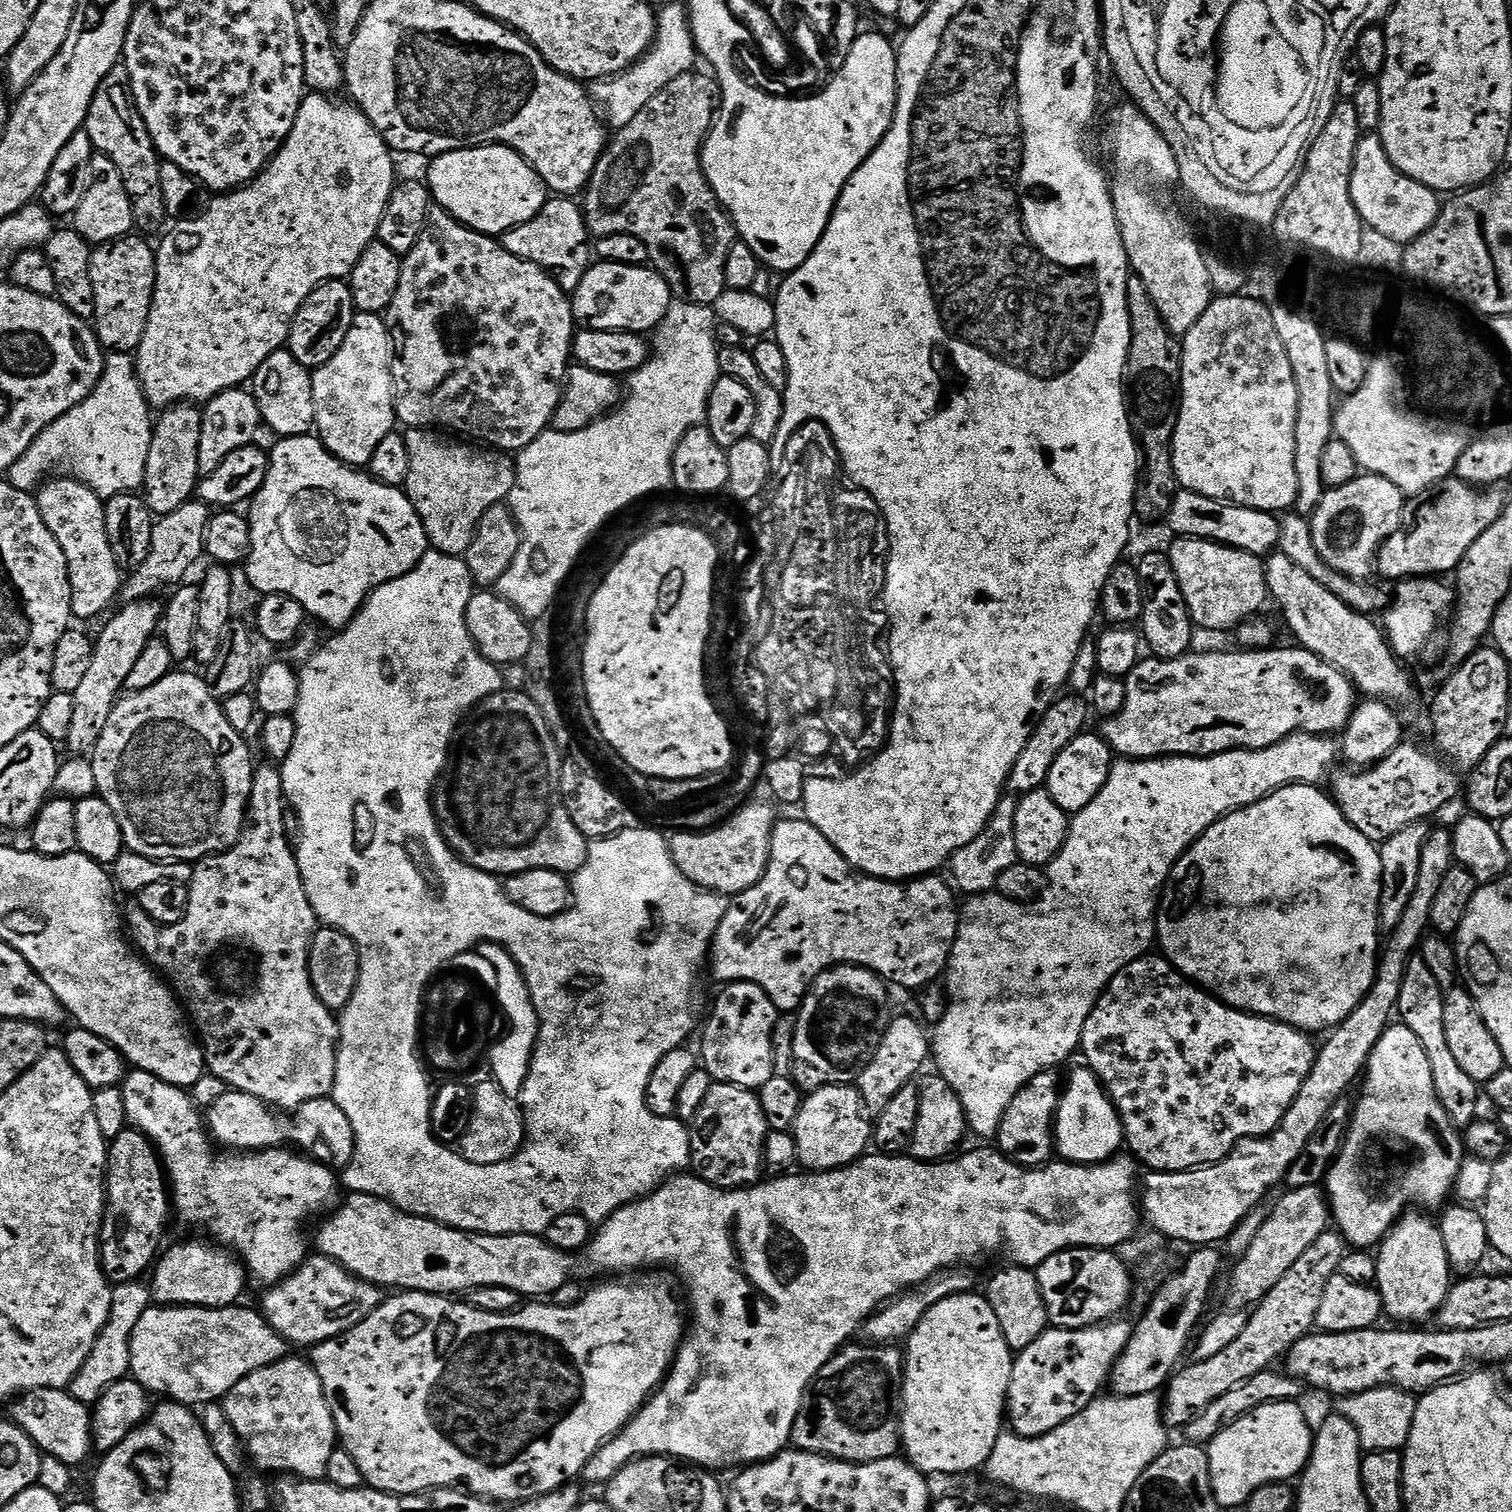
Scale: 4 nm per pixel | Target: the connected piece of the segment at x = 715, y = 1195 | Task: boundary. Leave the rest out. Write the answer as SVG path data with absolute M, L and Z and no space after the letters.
M976 1148L973 1152L961 1151L955 1158L939 1162L913 1160L908 1154L868 1154L856 1163L847 1164L845 1168L836 1168L832 1172L814 1172L803 1174L804 1176L780 1174L777 1175L780 1176L777 1180L765 1179L750 1188L716 1188L698 1175L677 1174L669 1176L660 1187L654 1189L651 1196L643 1196L640 1200L630 1202L610 1214L610 1218L606 1218L604 1223L599 1225L586 1249L589 1270L612 1272L608 1274L636 1274L641 1270L655 1269L652 1268L655 1264L669 1264L670 1267L676 1268L685 1290L688 1291L690 1323L663 1384L644 1401L644 1405L637 1410L626 1427L615 1438L602 1445L594 1454L594 1458L590 1458L582 1473L583 1479L588 1479L592 1484L600 1484L599 1486L607 1485L608 1480L614 1478L618 1470L622 1470L622 1466L640 1456L675 1456L681 1462L709 1470L736 1470L741 1466L760 1464L789 1447L792 1427L798 1418L804 1394L811 1388L812 1379L816 1377L818 1370L822 1370L828 1359L855 1337L852 1336L855 1332L861 1331L864 1321L873 1312L900 1293L918 1287L922 1282L953 1266L968 1266L971 1260L984 1255L992 1256L995 1252L1005 1256L1008 1259L1005 1261L1013 1265L1035 1270L1043 1260L1066 1248L1115 1250L1120 1243L1137 1234L1138 1172L1136 1176L1137 1165L1127 1155L1120 1154L1111 1160L1094 1164L1049 1162L1038 1168L1024 1168L1009 1160L1003 1152L992 1148Z

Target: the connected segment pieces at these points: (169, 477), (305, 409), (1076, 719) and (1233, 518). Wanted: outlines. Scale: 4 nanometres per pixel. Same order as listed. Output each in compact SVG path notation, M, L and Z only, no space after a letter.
M192 402L173 404L155 417L142 485L144 501L153 517L172 514L196 496L196 486L202 479L198 470L198 445L202 443L203 417L203 411Z
M287 350L272 352L251 378L250 391L258 402L260 419L277 437L307 436L316 427L312 372Z
M1064 694L1057 698L1037 722L1036 729L1032 731L1032 737L1026 742L1022 754L1018 754L1018 762L1014 762L1008 775L1007 791L1022 797L1027 792L1045 787L1050 766L1054 766L1058 754L1062 754L1062 750L1066 750L1066 746L1070 746L1070 742L1074 742L1074 738L1078 738L1080 733L1089 727L1088 716L1090 717L1090 704L1083 695Z
M1183 490L1177 491L1168 511L1167 527L1176 531L1180 538L1193 540L1214 540L1218 544L1229 544L1243 552L1264 558L1277 551L1280 546L1280 521L1271 512L1254 510L1241 504L1230 504L1202 494Z

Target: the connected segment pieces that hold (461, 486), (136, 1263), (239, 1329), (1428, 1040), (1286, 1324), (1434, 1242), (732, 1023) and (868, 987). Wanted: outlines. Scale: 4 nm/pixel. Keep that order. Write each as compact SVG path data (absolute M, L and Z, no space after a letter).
M408 428L404 432L406 450L410 450L410 474L406 474L406 482L402 488L407 492L422 522L429 545L442 554L463 557L470 542L476 537L476 527L478 522L482 522L482 514L486 514L490 506L505 503L508 495L514 490L516 461L511 455L499 450L489 450L484 446L473 446L455 439L443 440L440 436L443 435L439 431L427 428Z
M129 1126L108 1145L104 1226L100 1229L100 1263L113 1285L139 1281L143 1277L140 1275L155 1265L161 1251L160 1243L164 1240L168 1216L170 1220L170 1185L160 1153L144 1133Z
M150 1306L138 1318L134 1334L130 1334L130 1376L149 1394L160 1395L171 1403L203 1406L223 1401L246 1374L267 1364L277 1364L289 1355L290 1345L268 1325L268 1319L252 1308L181 1308Z
M1418 954L1412 956L1402 978L1402 994L1398 994L1395 1015L1399 1023L1406 1025L1417 1036L1418 1042L1422 1042L1422 1050L1426 1050L1426 1059L1430 1061L1430 1074L1434 1074L1434 1090L1438 1094L1438 1102L1442 1102L1442 1110L1450 1114L1456 1127L1463 1130L1477 1123L1476 1111L1480 1108L1482 1088L1474 1082L1474 1078L1470 1078L1470 1074L1466 1074L1466 1070L1462 1070L1462 1066L1458 1066L1454 1053L1450 1051L1444 1017L1445 991L1442 986L1438 986L1434 974L1430 974L1426 962L1422 962Z
M1329 1230L1314 1238L1306 1254L1302 1254L1302 1258L1298 1258L1298 1262L1282 1274L1274 1290L1267 1292L1260 1303L1251 1309L1246 1326L1238 1338L1222 1350L1222 1354L1214 1354L1214 1358L1205 1360L1192 1360L1173 1372L1162 1396L1165 1428L1187 1429L1188 1424L1194 1422L1194 1418L1198 1418L1210 1402L1214 1402L1214 1398L1222 1398L1226 1390L1234 1390L1238 1382L1246 1382L1246 1378L1254 1378L1254 1374L1269 1371L1275 1365L1272 1363L1276 1359L1277 1363L1294 1342L1309 1335L1316 1328L1318 1305L1322 1302L1326 1282L1339 1273L1345 1251L1346 1241L1339 1231Z
M1416 1210L1401 1216L1380 1241L1375 1253L1374 1287L1380 1293L1385 1313L1396 1320L1431 1321L1442 1302L1446 1302L1446 1294L1454 1283L1454 1273L1446 1258L1446 1242L1442 1242L1440 1225L1428 1216L1431 1215Z
M738 980L725 983L721 988L724 989L713 1002L708 1021L702 1024L704 1037L698 1047L699 1059L715 1083L758 1090L776 1072L772 1039L778 1009L766 990L757 984Z
M838 964L812 983L798 1009L791 1078L807 1094L827 1084L852 1084L874 1058L888 1029L889 985L868 968Z

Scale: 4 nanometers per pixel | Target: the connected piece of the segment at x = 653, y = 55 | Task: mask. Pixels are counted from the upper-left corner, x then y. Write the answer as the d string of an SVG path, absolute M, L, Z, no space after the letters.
M683 3L668 4L656 12L656 40L647 54L625 72L595 81L590 88L591 99L598 105L603 119L613 129L621 128L642 111L642 106L646 106L646 102L650 102L650 98L654 98L658 90L670 86L674 78L693 71L695 64L692 63L695 60L698 60L698 53L692 37L692 26L688 22L687 7Z

